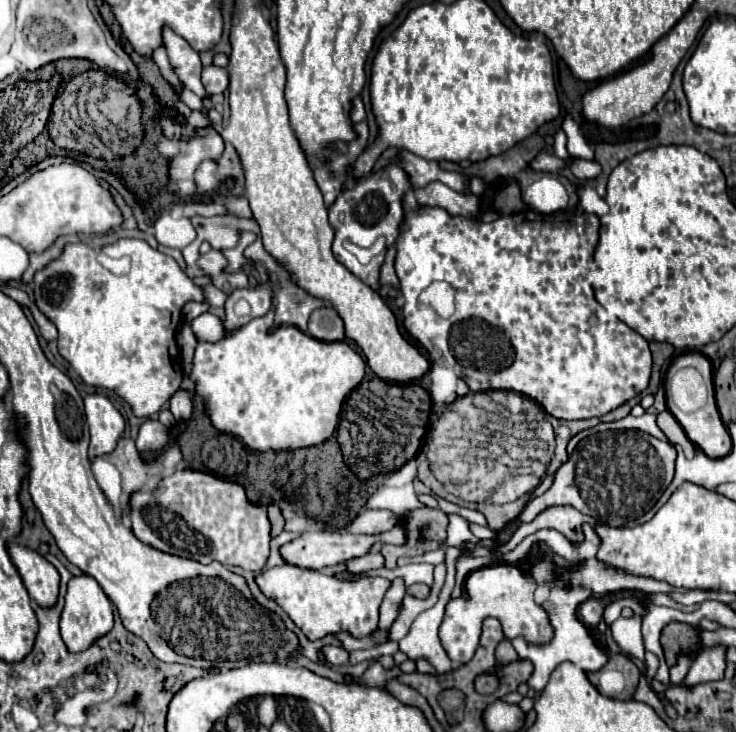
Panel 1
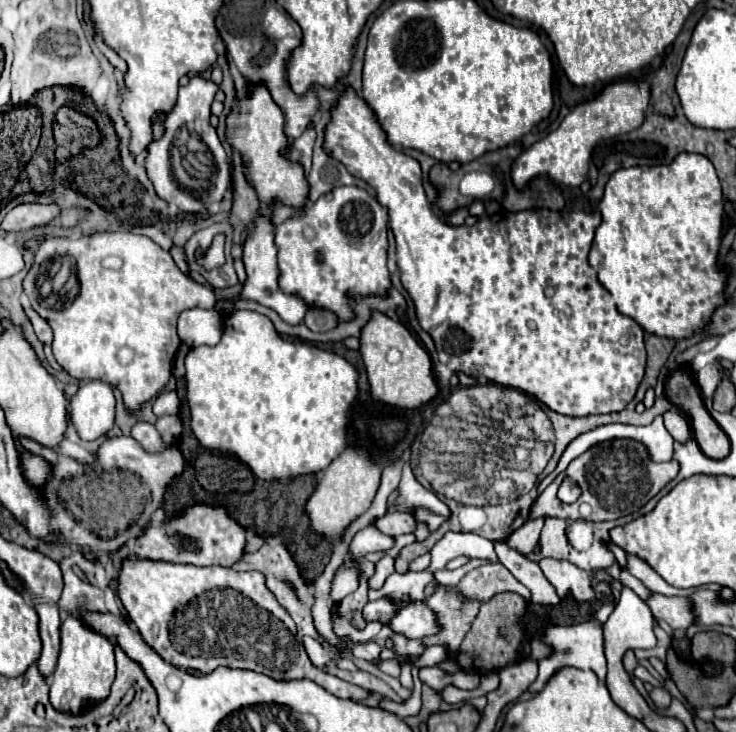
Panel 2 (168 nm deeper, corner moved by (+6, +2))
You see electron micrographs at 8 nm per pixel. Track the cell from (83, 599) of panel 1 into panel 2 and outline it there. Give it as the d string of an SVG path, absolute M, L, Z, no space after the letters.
M79 610L71 612L61 624L61 652L55 666L55 672L49 680L51 692L49 702L53 708L61 712L79 712L83 702L101 702L111 688L115 678L115 656L113 656L113 642L89 628L83 622Z

